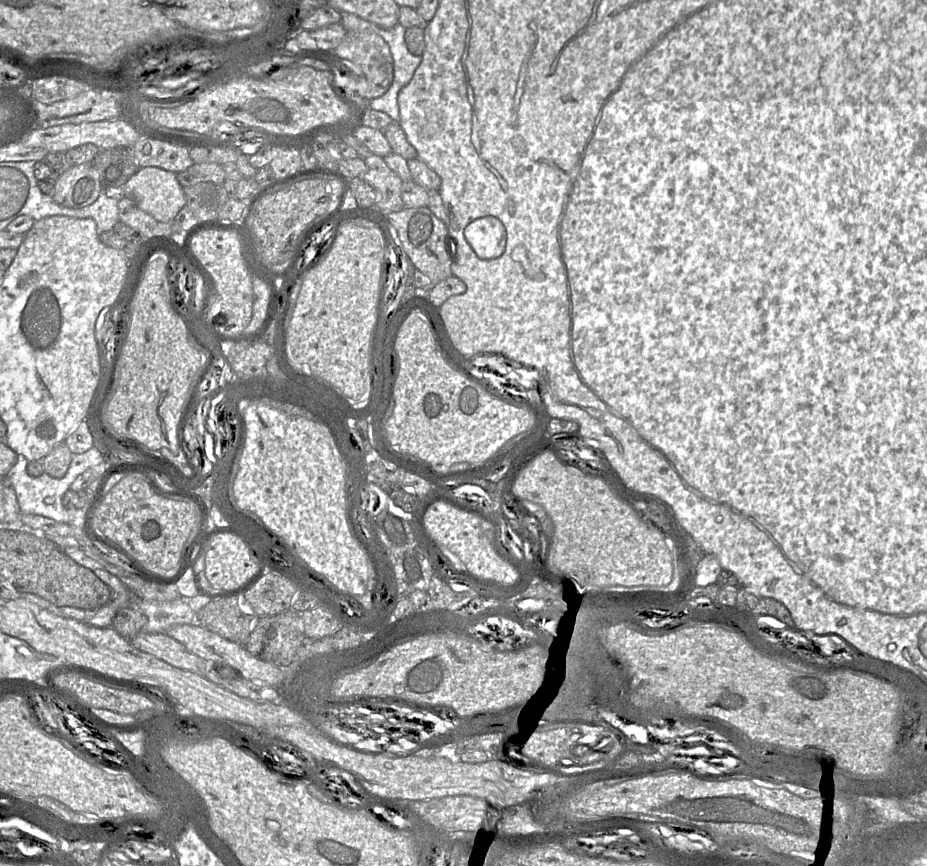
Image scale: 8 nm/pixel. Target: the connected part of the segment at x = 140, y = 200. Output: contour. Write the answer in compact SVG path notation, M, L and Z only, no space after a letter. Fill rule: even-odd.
M144 167L123 185L124 197L132 199L136 206L159 222L173 222L178 212L186 205L184 188L176 177L177 173L158 167Z

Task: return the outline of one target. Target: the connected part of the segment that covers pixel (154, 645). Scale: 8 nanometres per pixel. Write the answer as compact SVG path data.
M140 632L131 644L138 650L177 668L205 676L211 663L191 653L186 647L166 633Z

